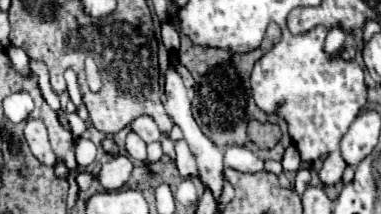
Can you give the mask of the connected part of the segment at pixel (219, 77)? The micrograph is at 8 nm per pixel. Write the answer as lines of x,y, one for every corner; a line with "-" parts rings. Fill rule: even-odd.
276,24
268,26
268,42
262,44
256,50
238,54
238,52
230,52
230,50
222,50
222,48
208,48
208,46
198,46
194,42
190,42
182,32
180,32
180,50
176,52
178,60
182,66
186,66
190,70
190,74
196,80
196,98
192,100
192,116
198,122
200,130
220,148
226,146
246,146
250,148
258,158
262,160
280,160
286,146
290,146
290,136
288,136
288,128
286,122
282,118
278,118
276,114
266,114
262,112
250,94
250,72
254,62
268,52
268,48
272,48
280,38
280,28
-
250,120
260,120
260,122
274,122
282,128
282,140
272,148
272,150
264,150
260,152
246,136
246,124

